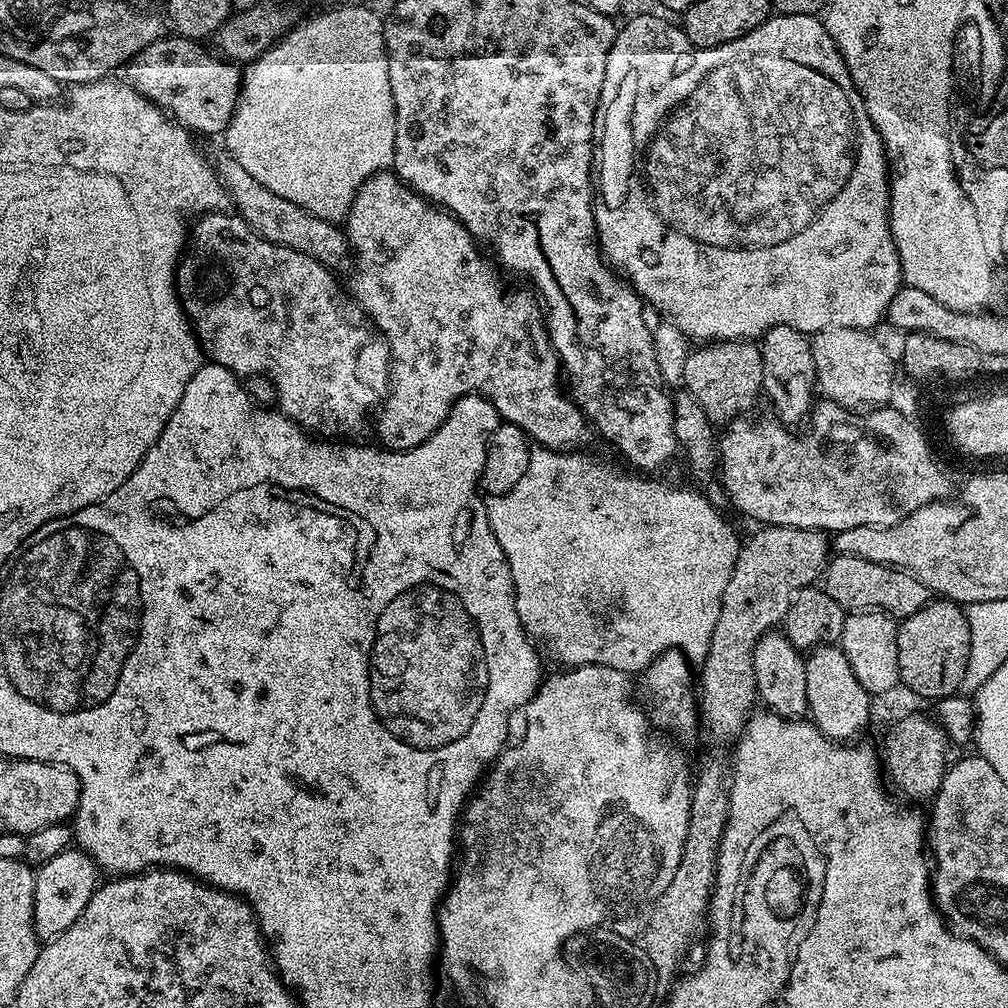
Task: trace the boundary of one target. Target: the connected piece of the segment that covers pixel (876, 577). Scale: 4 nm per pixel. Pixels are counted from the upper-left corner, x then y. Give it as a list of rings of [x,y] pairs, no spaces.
[[[833,555],[824,568],[822,587],[826,594],[830,594],[830,598],[834,598],[834,602],[838,602],[838,606],[849,613],[879,610],[893,618],[913,616],[926,607],[930,599],[926,585],[911,572],[857,556]]]

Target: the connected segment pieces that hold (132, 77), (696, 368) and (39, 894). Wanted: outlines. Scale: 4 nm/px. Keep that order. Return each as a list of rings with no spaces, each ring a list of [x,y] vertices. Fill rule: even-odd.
[[[165,34],[123,65],[122,79],[125,84],[129,84],[138,94],[142,94],[150,102],[154,102],[189,132],[193,134],[201,132],[204,136],[219,137],[228,127],[230,118],[236,109],[236,103],[240,97],[242,72],[233,61],[225,60],[204,47],[203,43],[188,40],[185,36]]]
[[[726,340],[712,342],[707,346],[700,346],[697,350],[689,351],[686,358],[686,370],[684,371],[683,387],[697,399],[702,410],[708,415],[713,425],[724,426],[729,422],[743,417],[756,404],[756,399],[761,399],[764,386],[764,367],[762,366],[762,354],[755,343],[742,340]]]
[[[69,850],[39,865],[34,875],[34,930],[41,941],[47,942],[66,931],[86,910],[86,902],[98,887],[98,869],[87,852]]]

